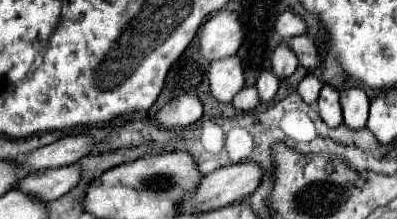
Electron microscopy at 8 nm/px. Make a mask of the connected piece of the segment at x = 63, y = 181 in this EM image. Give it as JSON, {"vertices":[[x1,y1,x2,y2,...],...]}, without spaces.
{"vertices":[[77,164,61,166,61,168,49,168,49,170,37,170,25,174,17,188,25,188,25,192,35,192,35,196,41,196,41,200,51,202,67,194,81,178,81,170]]}

